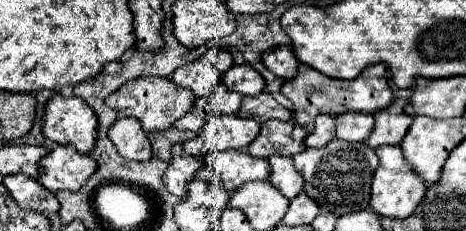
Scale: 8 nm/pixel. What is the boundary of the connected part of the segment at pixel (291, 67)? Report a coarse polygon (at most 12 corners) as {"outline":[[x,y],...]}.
{"outline":[[289,46],[263,54],[263,64],[285,80],[297,72],[297,58]]}

